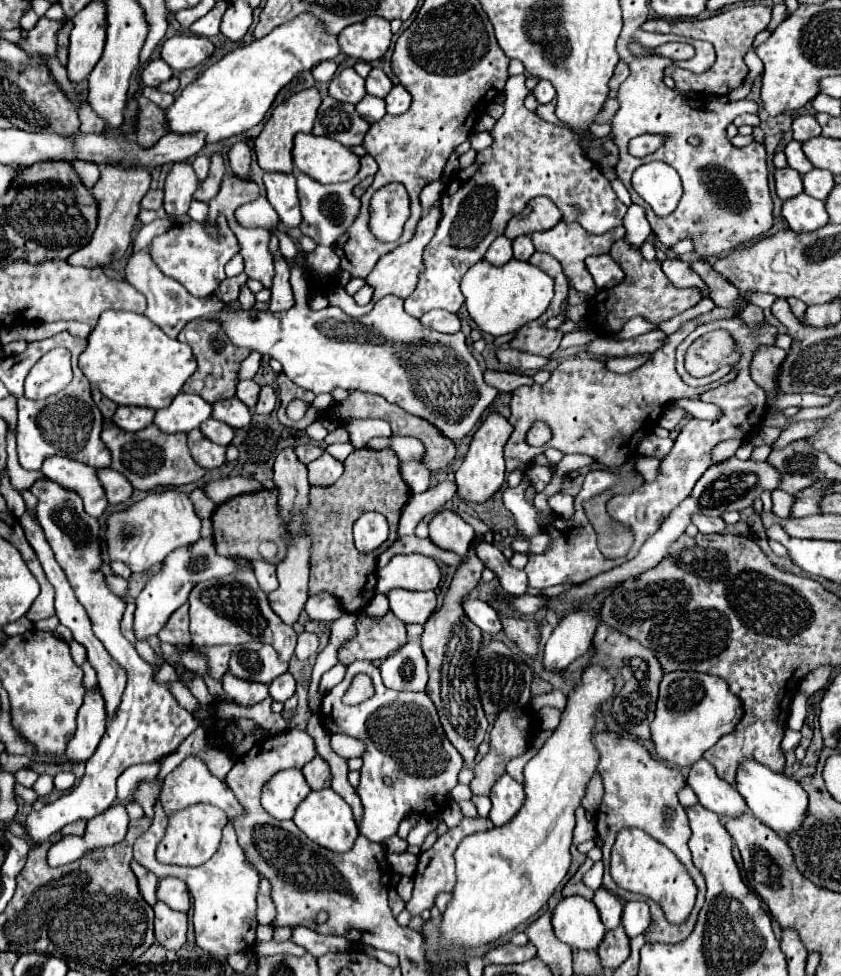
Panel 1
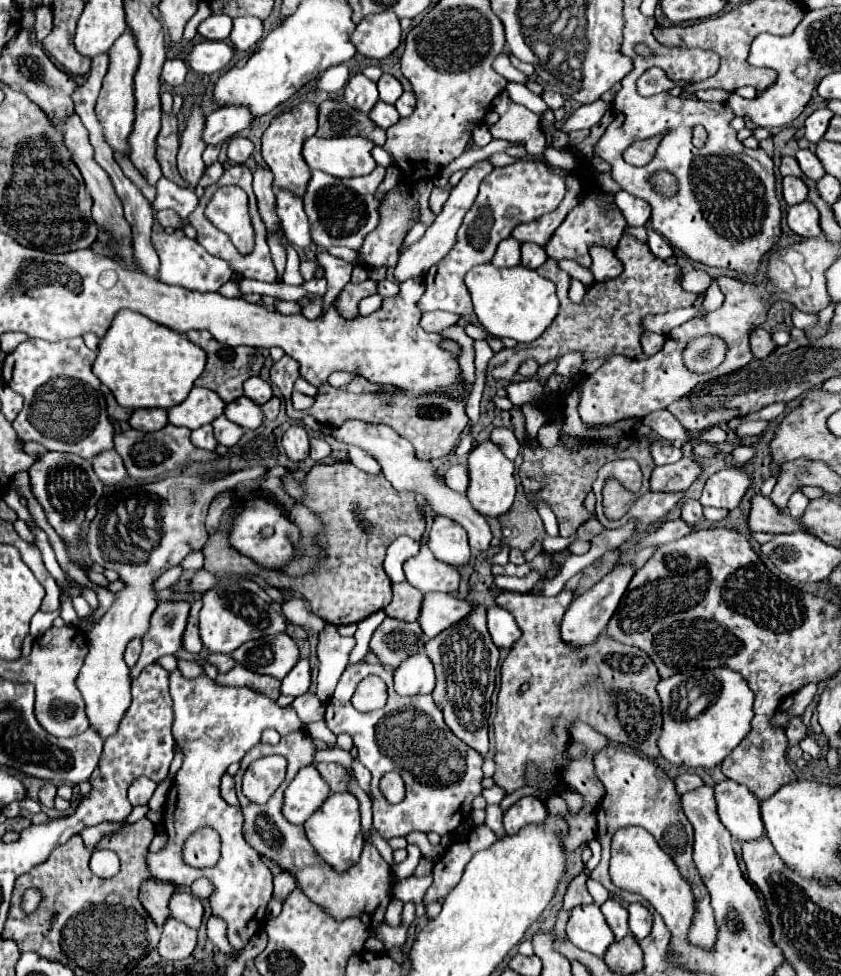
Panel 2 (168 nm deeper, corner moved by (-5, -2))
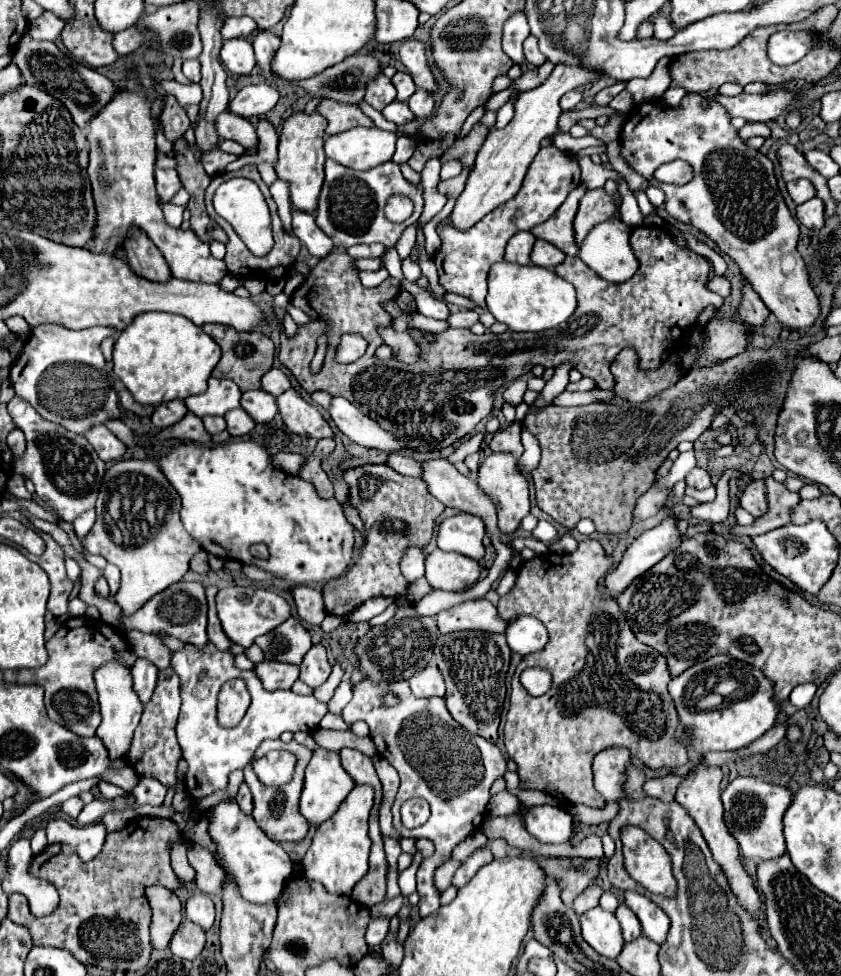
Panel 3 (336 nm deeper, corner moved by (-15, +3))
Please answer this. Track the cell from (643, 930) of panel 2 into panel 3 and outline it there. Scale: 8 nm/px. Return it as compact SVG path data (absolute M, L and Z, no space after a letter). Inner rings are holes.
M626 892L624 896L626 896L626 900L624 900L626 906L630 906L632 912L638 916L644 936L662 944L666 940L666 934L670 928L670 918L666 916L666 912L658 904L654 904L650 898L646 898L638 892Z

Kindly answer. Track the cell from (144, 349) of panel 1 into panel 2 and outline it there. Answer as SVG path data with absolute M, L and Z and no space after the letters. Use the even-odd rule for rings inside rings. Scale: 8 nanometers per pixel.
M120 311L98 347L94 375L114 393L122 407L136 409L130 425L138 431L158 431L168 425L170 407L182 403L206 365L206 353L186 335L174 333L134 311ZM162 407L162 409L144 409Z

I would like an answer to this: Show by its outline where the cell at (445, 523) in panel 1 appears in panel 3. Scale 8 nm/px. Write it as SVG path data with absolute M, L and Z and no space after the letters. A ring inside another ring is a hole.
M454 514L442 520L438 528L438 548L446 552L458 552L472 560L484 558L484 524L472 514Z

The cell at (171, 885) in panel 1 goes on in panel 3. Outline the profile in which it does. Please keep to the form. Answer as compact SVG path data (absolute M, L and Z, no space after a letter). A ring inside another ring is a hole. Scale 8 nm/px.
M194 894L188 898L186 902L186 918L196 922L198 926L202 926L204 930L212 928L214 924L214 902L208 894Z

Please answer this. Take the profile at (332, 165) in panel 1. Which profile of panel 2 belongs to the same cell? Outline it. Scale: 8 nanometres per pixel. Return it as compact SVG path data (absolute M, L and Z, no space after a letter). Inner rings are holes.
M310 137L304 143L302 155L310 169L320 169L334 177L358 177L376 167L370 153L372 147L374 143L362 137Z

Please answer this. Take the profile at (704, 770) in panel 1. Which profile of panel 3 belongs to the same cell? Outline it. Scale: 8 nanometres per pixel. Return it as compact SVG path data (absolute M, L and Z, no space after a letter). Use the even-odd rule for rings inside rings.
M736 778L732 780L724 792L724 820L734 838L740 844L740 852L746 860L768 860L786 852L784 836L782 836L782 816L784 808L788 808L792 800L792 792L780 784L772 784L760 778Z

